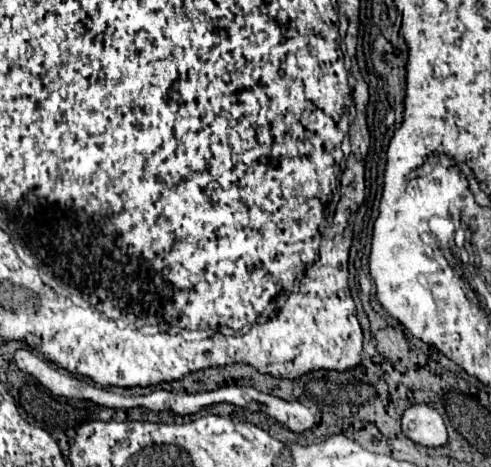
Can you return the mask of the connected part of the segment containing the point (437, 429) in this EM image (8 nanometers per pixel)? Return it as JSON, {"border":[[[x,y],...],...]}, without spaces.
{"border":[[[412,405],[402,415],[402,431],[408,439],[424,447],[442,447],[448,441],[446,425],[430,405]]]}

